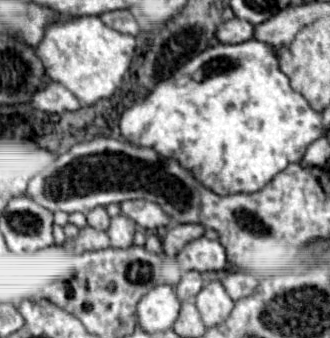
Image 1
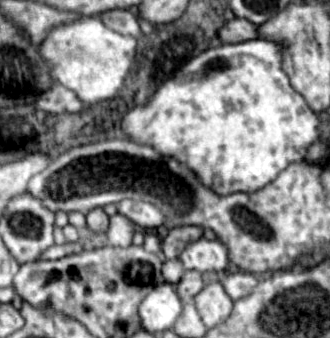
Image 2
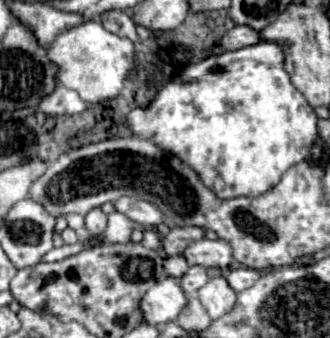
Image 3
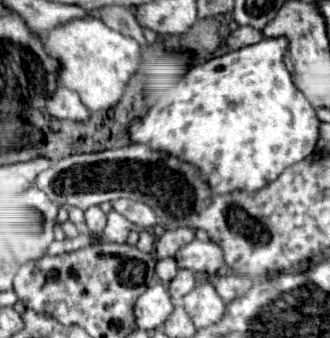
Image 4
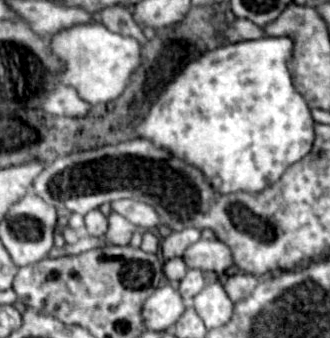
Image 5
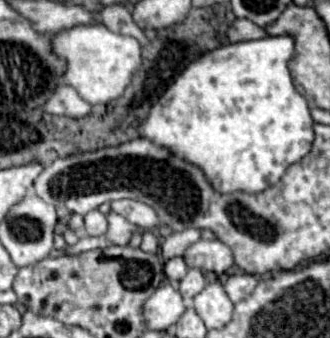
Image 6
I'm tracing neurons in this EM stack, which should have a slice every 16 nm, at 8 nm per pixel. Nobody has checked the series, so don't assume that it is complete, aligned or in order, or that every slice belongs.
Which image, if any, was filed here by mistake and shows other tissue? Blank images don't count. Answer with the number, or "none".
none

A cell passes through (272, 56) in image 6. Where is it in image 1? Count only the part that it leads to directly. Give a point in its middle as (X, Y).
(230, 115)

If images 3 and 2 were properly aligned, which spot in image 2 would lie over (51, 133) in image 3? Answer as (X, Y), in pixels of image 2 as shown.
(52, 132)

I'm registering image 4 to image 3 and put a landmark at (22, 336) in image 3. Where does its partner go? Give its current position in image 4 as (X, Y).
(25, 337)

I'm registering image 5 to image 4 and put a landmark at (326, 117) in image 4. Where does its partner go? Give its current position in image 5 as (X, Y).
(322, 118)

